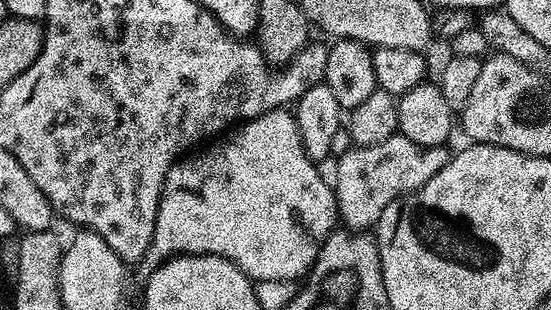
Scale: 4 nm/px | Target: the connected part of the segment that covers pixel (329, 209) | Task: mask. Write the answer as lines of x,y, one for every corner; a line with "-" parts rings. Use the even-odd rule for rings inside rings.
275,110
260,114
256,118
245,121
241,126
235,127
233,131
223,135
217,142
207,143
205,147
198,151
179,158
168,170
166,181
162,187
162,197
156,214
156,226
152,234
152,242
146,251
145,263
150,264
150,266
157,266
163,260
169,260
172,256
219,256
228,262
232,262
245,276
249,276
255,282
259,280
301,281
316,262
322,243
329,238
331,232
335,231
339,219
338,203
334,197
331,181
327,177
325,180
318,173
319,165
308,158
308,154
302,145
302,131
298,129
298,123
294,121
293,111

